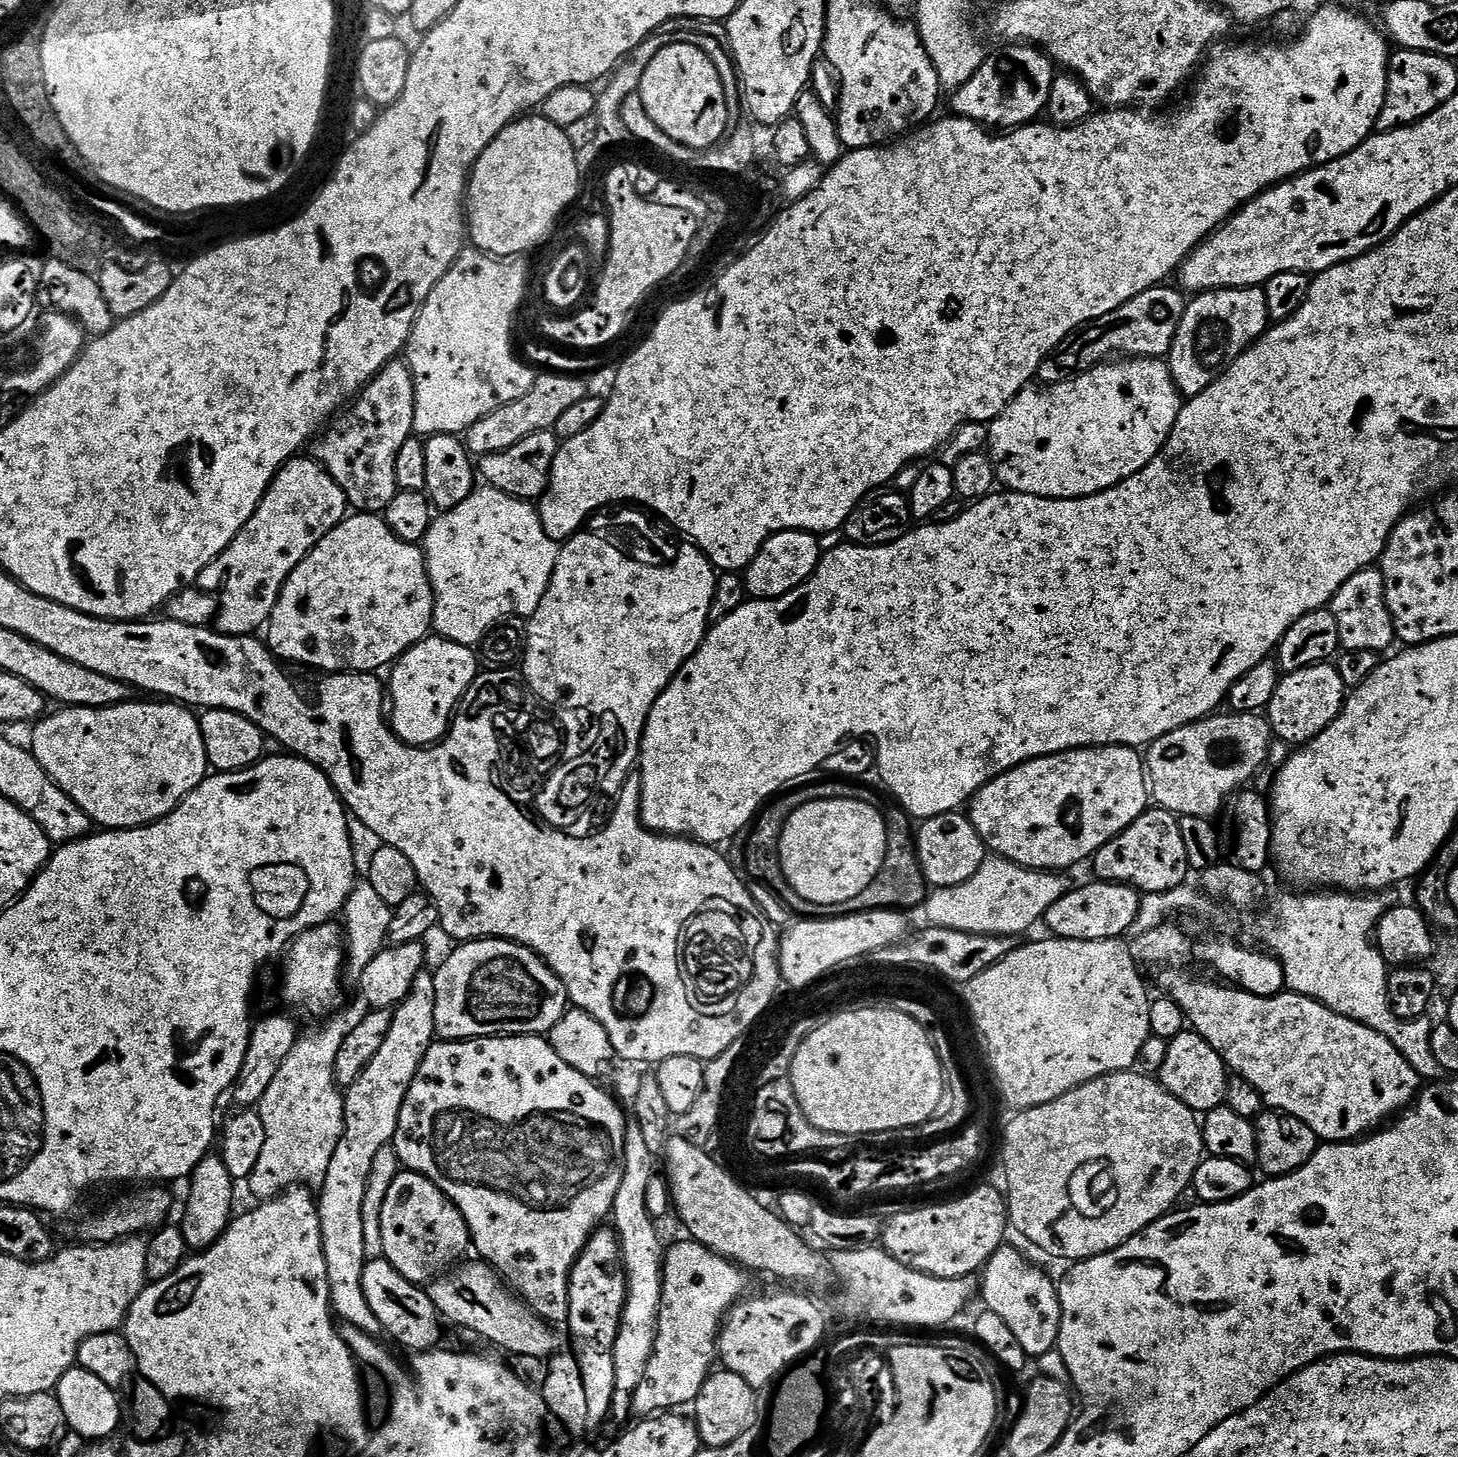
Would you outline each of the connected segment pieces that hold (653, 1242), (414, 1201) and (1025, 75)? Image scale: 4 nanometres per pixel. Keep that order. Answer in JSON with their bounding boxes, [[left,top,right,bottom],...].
[[611,1118,664,1422],[382,1170,470,1285],[951,42,1057,130]]

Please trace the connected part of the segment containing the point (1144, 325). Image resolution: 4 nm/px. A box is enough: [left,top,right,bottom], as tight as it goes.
[1038,286,1186,386]

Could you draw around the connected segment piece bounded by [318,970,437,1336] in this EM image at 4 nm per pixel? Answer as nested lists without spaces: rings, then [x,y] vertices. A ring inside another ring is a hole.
[[[428,970],[414,978],[410,994],[392,1012],[386,1042],[382,1042],[370,1066],[366,1066],[364,1073],[343,1093],[345,1130],[318,1192],[330,1298],[336,1306],[352,1304],[351,1327],[361,1329],[368,1335],[381,1335],[383,1328],[362,1291],[362,1270],[368,1260],[366,1237],[362,1231],[362,1202],[368,1189],[370,1166],[374,1166],[378,1150],[389,1147],[396,1137],[398,1114],[402,1110],[406,1090],[410,1090],[410,1082],[414,1082],[414,1074],[418,1074],[418,1066],[422,1066],[426,1050],[437,1039],[434,1026],[435,981],[435,975]]]

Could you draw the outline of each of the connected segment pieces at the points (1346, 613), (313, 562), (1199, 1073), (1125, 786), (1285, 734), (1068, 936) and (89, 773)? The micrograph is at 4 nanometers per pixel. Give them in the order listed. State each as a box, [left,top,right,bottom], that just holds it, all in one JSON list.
[[1330,567,1396,654],[266,514,434,674],[1158,1030,1228,1114],[970,746,1150,870],[1266,663,1346,746],[1042,880,1141,941],[30,702,210,830]]

